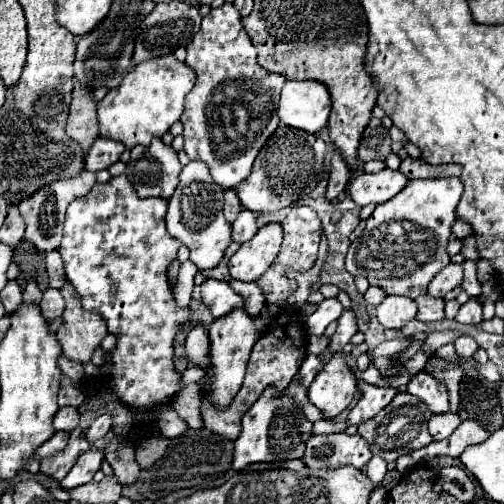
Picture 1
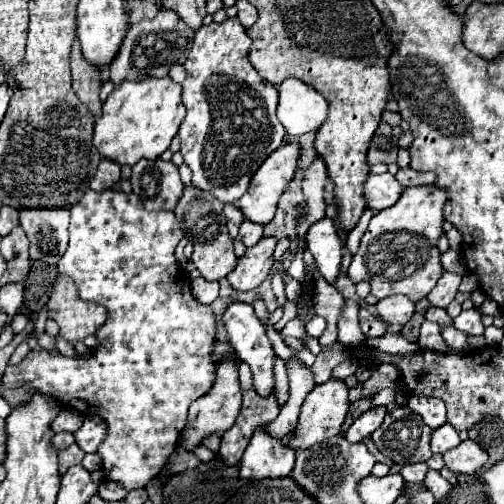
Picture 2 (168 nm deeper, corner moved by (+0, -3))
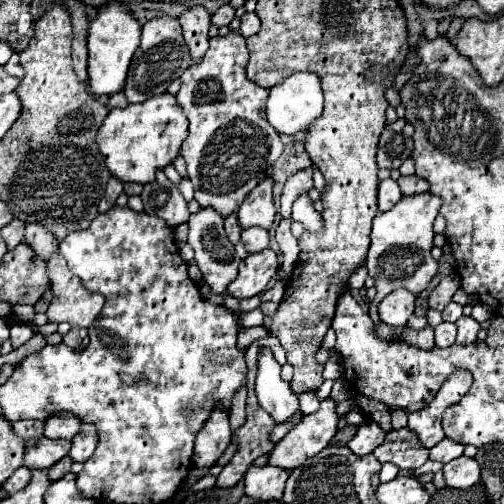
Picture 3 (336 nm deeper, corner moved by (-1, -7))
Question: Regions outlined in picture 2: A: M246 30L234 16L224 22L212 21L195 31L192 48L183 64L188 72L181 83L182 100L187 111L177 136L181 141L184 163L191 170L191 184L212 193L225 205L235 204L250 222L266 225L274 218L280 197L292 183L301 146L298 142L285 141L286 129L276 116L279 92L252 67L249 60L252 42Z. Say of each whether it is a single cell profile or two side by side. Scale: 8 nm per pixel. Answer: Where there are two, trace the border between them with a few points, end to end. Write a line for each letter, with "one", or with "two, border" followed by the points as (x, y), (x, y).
A: two, border (284, 140), (257, 168), (249, 180), (246, 191), (235, 203)

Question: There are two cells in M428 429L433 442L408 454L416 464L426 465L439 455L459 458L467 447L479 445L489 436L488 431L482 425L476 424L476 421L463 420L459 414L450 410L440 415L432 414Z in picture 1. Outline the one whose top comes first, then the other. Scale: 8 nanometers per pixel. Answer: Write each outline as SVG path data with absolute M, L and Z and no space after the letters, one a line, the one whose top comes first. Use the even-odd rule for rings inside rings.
M450 410L440 415L432 414L430 422L428 422L428 429L430 435L432 435L433 442L451 437L462 424L462 420L459 414L452 413Z
M462 420L460 427L448 439L431 442L422 449L410 451L408 455L412 457L416 464L425 465L429 460L439 455L459 458L467 447L483 443L488 439L488 436L488 431L482 425L476 424L476 421Z

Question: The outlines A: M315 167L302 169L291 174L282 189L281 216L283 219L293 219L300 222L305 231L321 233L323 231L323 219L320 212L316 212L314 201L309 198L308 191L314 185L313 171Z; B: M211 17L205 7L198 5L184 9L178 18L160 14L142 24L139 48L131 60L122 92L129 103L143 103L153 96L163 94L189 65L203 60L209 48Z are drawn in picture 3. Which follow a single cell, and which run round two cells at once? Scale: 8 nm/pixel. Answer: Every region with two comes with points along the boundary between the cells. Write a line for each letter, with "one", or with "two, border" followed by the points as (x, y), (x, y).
A: two, border (307, 192), (302, 192), (292, 202), (290, 218)
B: two, border (178, 18), (182, 38), (188, 47), (188, 53), (192, 62)

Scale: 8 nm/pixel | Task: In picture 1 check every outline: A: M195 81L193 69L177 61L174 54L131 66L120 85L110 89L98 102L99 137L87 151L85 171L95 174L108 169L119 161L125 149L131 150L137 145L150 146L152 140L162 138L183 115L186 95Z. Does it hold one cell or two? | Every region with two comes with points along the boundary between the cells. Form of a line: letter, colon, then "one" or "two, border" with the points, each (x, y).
A: two, border (99, 137), (117, 140), (126, 148)

